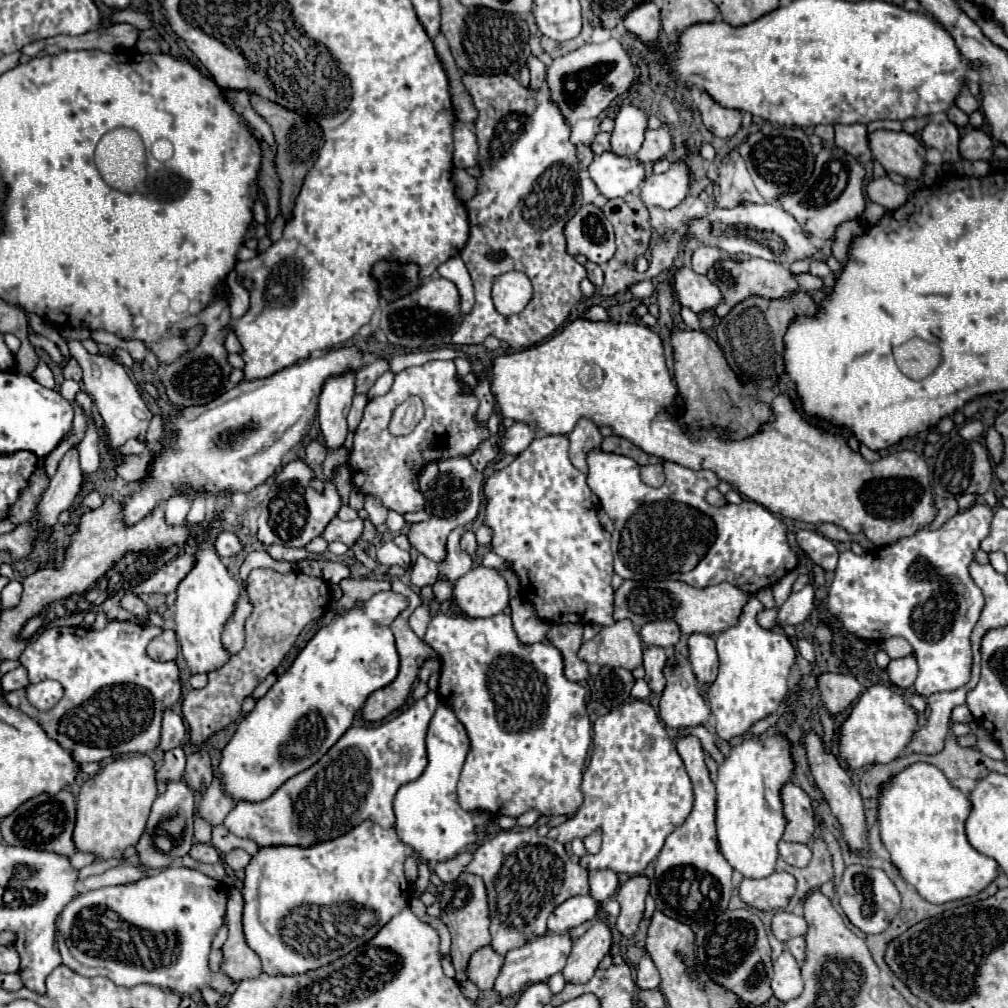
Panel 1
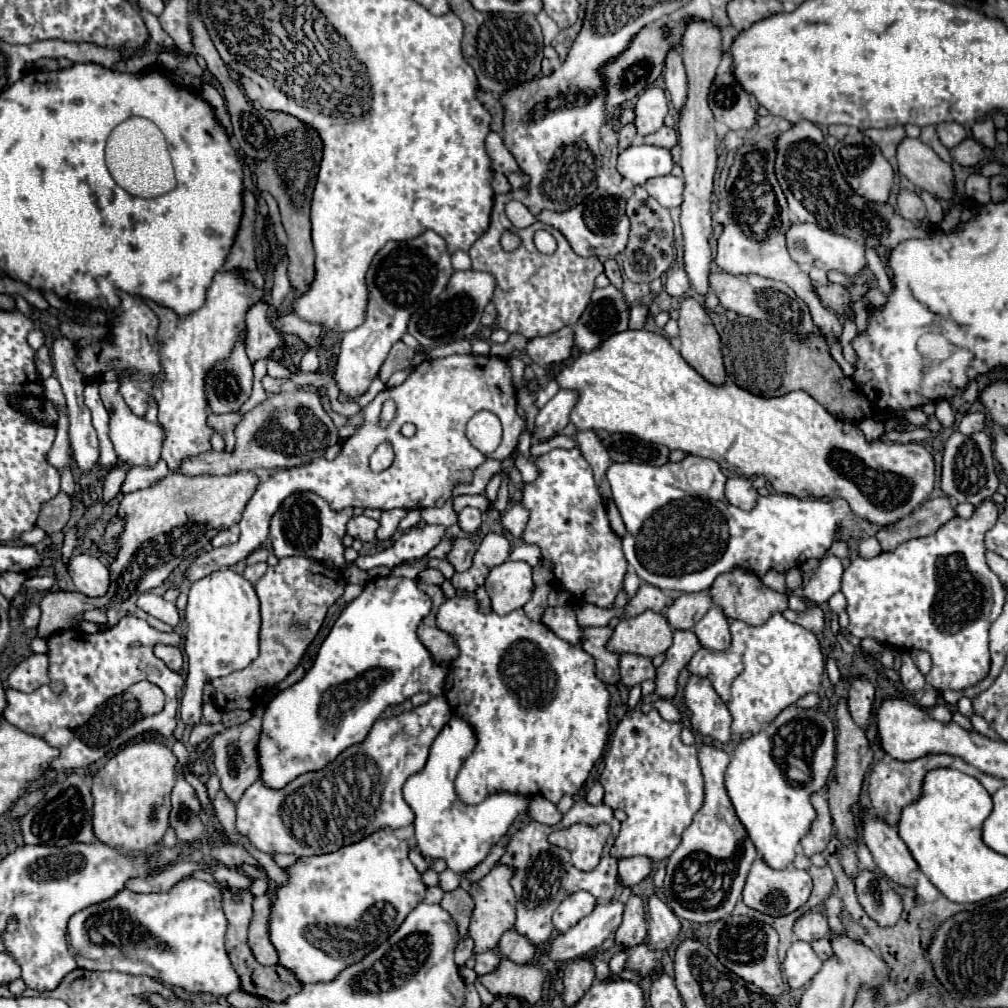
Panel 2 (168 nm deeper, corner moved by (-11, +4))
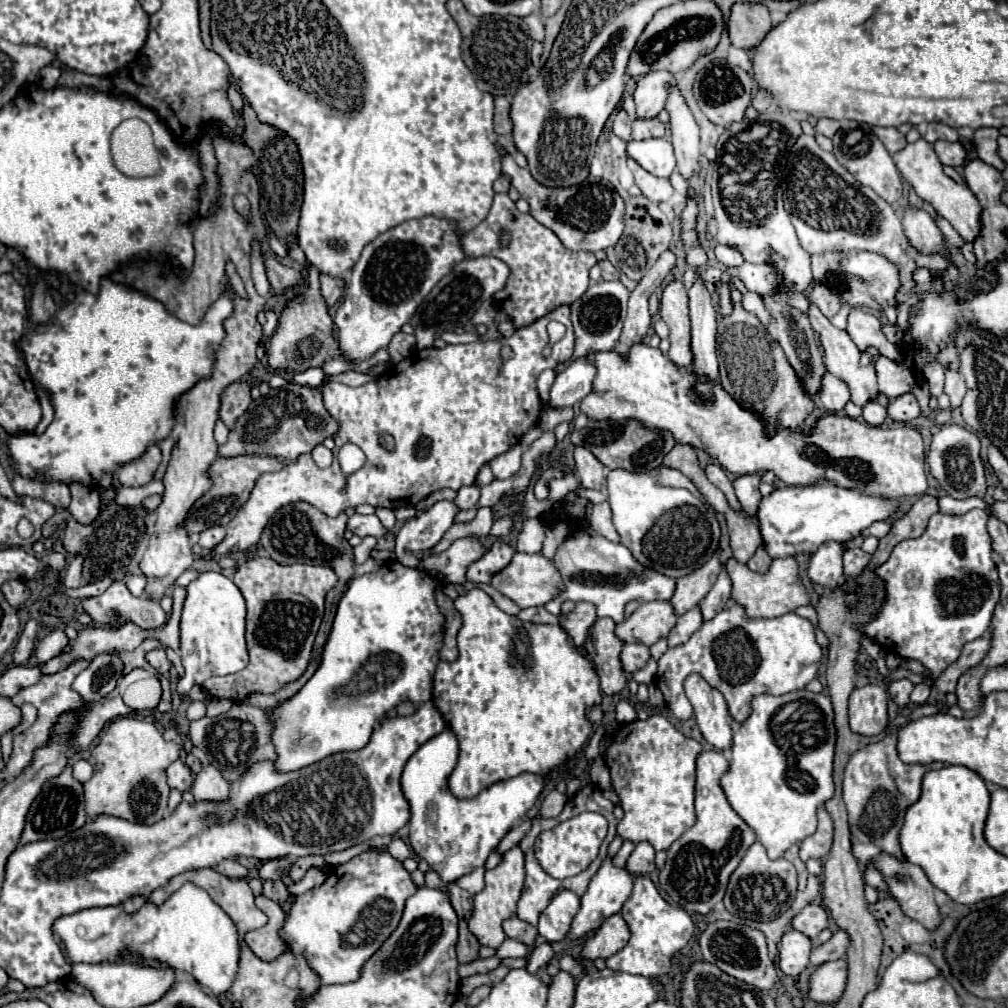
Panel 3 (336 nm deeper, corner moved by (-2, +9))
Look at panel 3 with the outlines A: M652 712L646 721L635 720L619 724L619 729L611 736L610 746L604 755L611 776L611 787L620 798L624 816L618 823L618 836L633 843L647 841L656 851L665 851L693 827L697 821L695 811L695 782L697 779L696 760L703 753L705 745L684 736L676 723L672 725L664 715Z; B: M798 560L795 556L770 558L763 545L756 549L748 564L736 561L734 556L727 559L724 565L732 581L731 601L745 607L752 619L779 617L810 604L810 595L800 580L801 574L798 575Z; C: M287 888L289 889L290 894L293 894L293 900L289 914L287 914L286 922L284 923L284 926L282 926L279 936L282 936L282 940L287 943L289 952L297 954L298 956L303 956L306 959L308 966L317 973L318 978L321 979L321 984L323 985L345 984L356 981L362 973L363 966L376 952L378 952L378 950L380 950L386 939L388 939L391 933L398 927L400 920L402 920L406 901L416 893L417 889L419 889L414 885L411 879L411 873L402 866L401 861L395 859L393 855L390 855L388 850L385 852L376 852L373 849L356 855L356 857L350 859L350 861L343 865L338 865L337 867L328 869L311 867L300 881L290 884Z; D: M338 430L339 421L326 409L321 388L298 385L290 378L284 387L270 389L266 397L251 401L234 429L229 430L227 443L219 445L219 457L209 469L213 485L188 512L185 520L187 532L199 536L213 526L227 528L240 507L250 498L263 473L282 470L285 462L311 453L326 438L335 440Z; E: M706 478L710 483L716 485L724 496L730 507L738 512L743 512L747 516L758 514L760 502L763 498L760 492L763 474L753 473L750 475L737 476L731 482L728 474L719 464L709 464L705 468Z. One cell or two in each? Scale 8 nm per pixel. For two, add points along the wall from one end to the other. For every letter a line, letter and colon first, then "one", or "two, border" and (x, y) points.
A: one
B: two, border (772, 558), (769, 567), (763, 572), (752, 570), (746, 565)
C: two, border (326, 869), (326, 878), (321, 885), (293, 896)
D: two, border (219, 457), (257, 453), (260, 455), (277, 456), (285, 461)
E: two, border (732, 482), (732, 491), (742, 510)

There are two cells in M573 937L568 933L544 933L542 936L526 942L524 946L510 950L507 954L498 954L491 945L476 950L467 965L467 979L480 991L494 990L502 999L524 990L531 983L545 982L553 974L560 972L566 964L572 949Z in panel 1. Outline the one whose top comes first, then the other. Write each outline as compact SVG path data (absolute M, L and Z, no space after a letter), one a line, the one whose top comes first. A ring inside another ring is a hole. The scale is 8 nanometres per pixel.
M547 932L533 941L526 942L520 948L510 950L505 954L504 966L495 981L493 990L504 999L524 990L524 987L531 983L545 982L564 968L572 945L573 937L568 933Z
M491 945L476 950L467 965L467 979L480 991L493 990L495 981L504 966L505 955L498 954Z

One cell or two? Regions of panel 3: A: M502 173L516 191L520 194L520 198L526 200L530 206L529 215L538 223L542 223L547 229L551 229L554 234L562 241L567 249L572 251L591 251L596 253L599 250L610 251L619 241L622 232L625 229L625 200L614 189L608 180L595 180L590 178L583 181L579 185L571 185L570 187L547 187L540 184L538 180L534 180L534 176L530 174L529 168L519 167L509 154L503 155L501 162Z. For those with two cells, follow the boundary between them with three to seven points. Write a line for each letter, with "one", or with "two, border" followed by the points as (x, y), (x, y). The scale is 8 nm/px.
A: one

